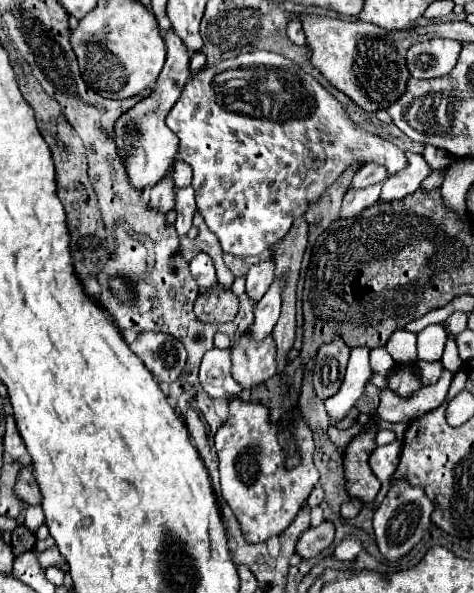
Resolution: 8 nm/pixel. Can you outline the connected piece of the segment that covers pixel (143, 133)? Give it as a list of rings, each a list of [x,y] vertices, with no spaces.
[[[168,31],[164,41],[168,47],[168,53],[166,53],[166,63],[158,75],[156,87],[152,89],[152,93],[148,97],[138,101],[136,107],[132,107],[124,115],[120,115],[120,119],[116,119],[116,123],[114,123],[116,151],[122,159],[122,163],[126,165],[128,181],[138,191],[152,189],[156,183],[160,183],[172,171],[174,159],[178,155],[178,139],[172,131],[168,131],[164,119],[166,119],[168,111],[172,109],[172,105],[176,103],[176,99],[180,97],[180,91],[190,77],[190,71],[188,71],[190,55],[188,55],[186,47],[180,43],[180,37],[174,35],[174,31]]]

